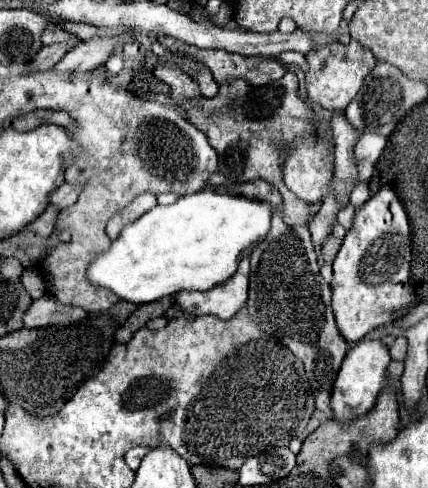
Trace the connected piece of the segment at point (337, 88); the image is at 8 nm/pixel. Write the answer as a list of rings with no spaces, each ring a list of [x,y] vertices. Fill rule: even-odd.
[[[350,40],[350,44],[340,44],[340,42],[326,44],[320,50],[308,52],[306,60],[310,64],[310,70],[306,72],[308,98],[312,102],[320,104],[322,108],[336,110],[336,112],[342,112],[354,100],[354,96],[362,88],[364,78],[376,66],[374,54],[368,48],[364,48],[360,42],[356,42],[356,40]]]

